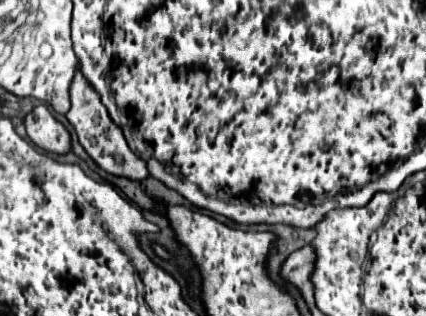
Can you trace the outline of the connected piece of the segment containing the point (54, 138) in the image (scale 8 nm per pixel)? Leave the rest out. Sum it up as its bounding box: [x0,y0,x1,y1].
[24,105,72,154]

